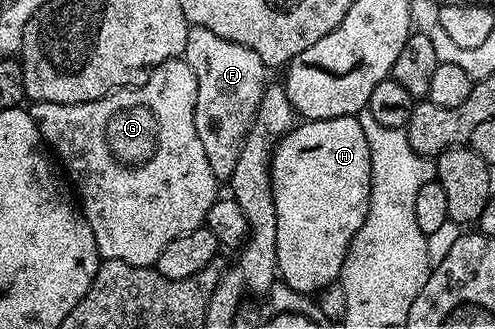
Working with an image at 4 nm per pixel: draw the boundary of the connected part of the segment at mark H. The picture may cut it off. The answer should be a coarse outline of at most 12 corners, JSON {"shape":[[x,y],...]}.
{"shape":[[356,116],[298,123],[269,162],[280,279],[320,293],[367,218]]}

